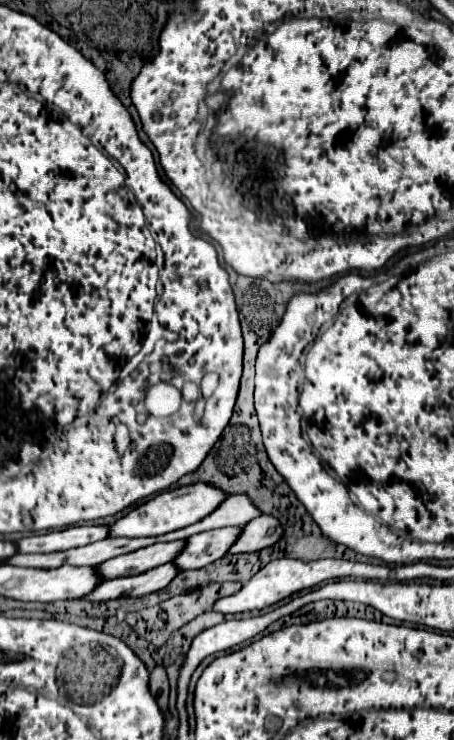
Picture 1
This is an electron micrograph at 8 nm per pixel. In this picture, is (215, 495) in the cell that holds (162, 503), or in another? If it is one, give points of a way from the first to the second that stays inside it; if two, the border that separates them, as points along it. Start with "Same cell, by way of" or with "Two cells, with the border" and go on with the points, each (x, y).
Same cell, by way of (188, 504)

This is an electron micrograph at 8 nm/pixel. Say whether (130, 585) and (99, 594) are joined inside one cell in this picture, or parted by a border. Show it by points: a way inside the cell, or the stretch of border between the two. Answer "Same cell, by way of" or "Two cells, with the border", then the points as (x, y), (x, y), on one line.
Same cell, by way of (114, 588)

